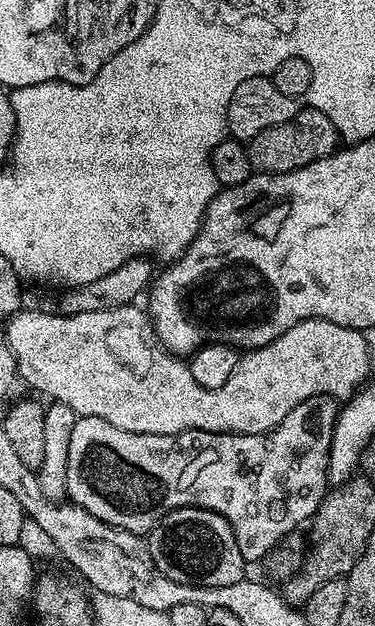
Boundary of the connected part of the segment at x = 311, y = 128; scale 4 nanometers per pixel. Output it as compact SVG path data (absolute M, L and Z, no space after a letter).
M311 108L297 109L294 117L286 120L286 124L274 124L274 128L258 132L258 136L254 136L247 143L252 169L262 174L285 174L297 170L299 166L325 158L327 154L333 153L337 146L336 126L330 116Z

